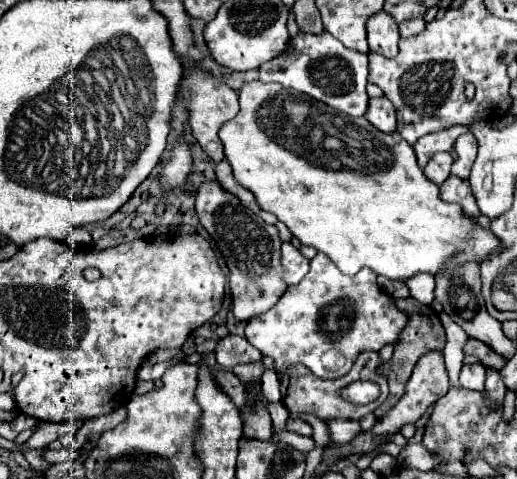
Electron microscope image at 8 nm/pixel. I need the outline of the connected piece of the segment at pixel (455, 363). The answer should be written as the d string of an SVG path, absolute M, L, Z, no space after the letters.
M440 312L440 322L446 330L446 348L444 348L444 358L446 358L446 368L448 368L448 376L450 376L450 384L452 386L460 386L458 384L458 372L462 368L462 360L464 360L464 346L468 340L468 334L464 334L464 330L460 330L460 326L456 326L452 322L452 318L444 312Z

